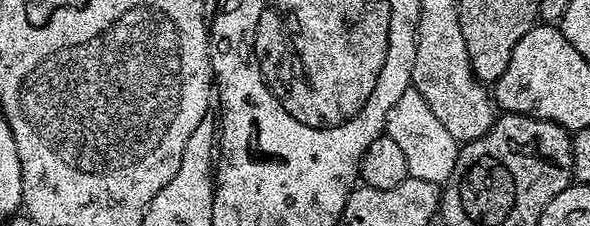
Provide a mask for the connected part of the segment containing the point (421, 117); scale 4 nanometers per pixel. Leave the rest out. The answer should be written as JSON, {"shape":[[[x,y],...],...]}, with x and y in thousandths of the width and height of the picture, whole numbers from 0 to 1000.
{"shape":[[[697,385],[683,403],[683,420],[676,420],[676,456],[663,473],[653,531],[653,588],[663,615],[669,615],[669,633],[676,633],[683,704],[690,704],[693,783],[746,823],[759,801],[771,757],[778,628],[759,588],[751,544],[744,544],[744,527],[737,527],[731,473],[724,473],[724,438],[717,438],[717,420],[710,420],[707,394]]]}

